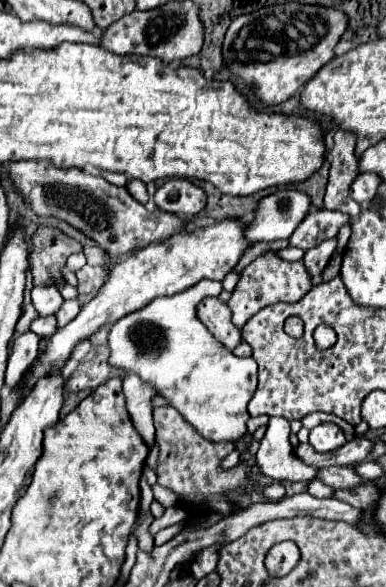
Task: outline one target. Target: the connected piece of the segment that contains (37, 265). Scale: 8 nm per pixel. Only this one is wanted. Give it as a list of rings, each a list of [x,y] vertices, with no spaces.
[[[38,227],[32,235],[34,251],[30,255],[30,267],[34,285],[56,285],[62,283],[60,267],[72,253],[82,251],[82,243],[70,239],[56,227]]]

